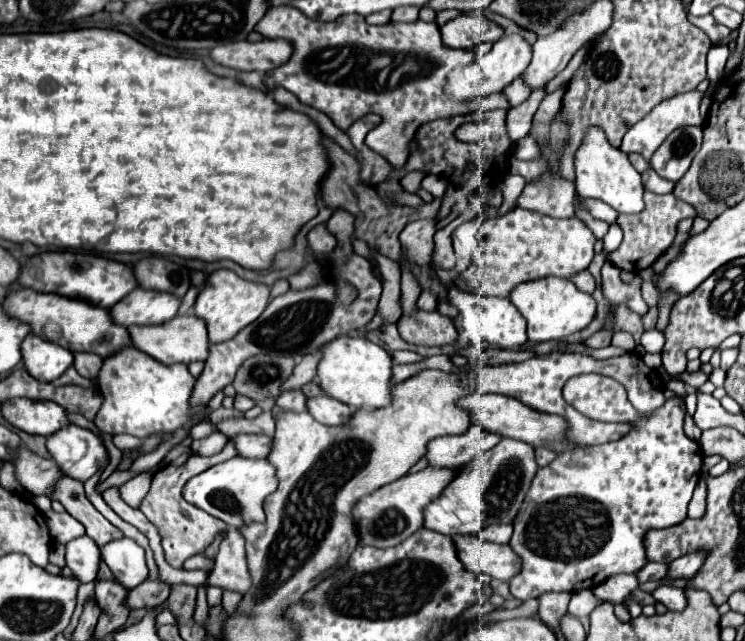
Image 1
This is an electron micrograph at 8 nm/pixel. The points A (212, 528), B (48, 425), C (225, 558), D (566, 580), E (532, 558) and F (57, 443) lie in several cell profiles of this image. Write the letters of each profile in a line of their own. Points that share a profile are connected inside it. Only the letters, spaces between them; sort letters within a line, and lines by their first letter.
A
B
C
D E
F

